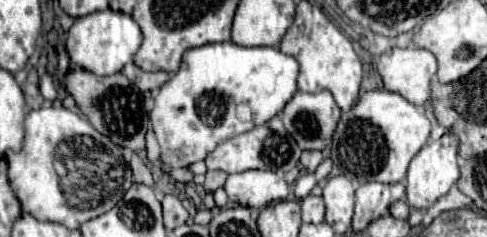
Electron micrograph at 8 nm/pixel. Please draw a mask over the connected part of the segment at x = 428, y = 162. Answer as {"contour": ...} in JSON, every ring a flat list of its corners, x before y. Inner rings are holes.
{"contour":[[453,137,451,145,441,145,439,141,429,141,411,161,407,171,407,203,415,209,427,209,437,199,441,199,457,181,459,181,459,165,457,165,457,139]]}

